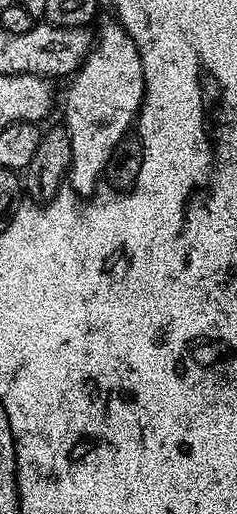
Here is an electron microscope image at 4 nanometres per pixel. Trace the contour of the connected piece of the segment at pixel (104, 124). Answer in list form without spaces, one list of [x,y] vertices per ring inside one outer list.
[[[119,22],[104,23],[94,46],[84,58],[84,64],[71,76],[68,88],[62,91],[64,123],[72,150],[72,165],[66,176],[71,190],[88,197],[97,190],[106,165],[118,145],[133,130],[134,120],[144,102],[144,74],[142,61],[134,41],[124,32]]]

